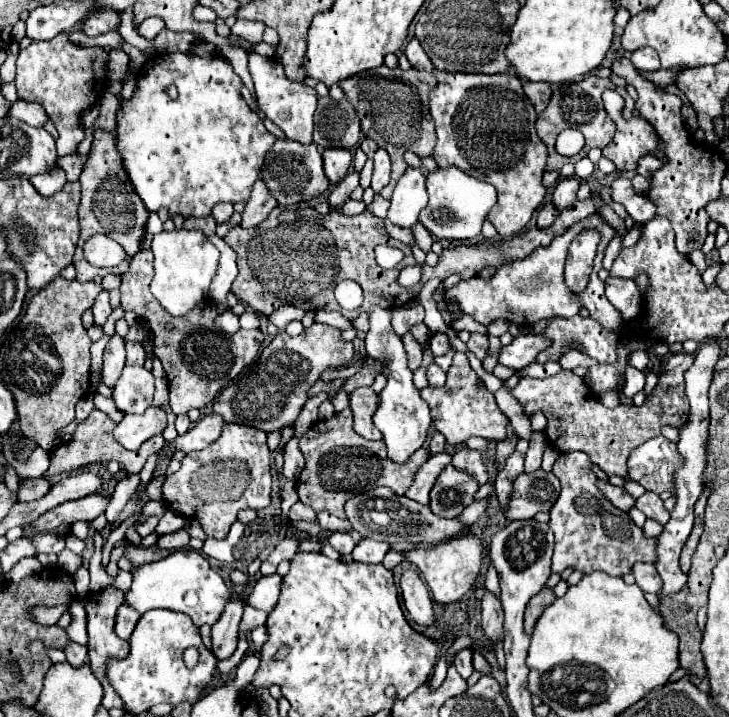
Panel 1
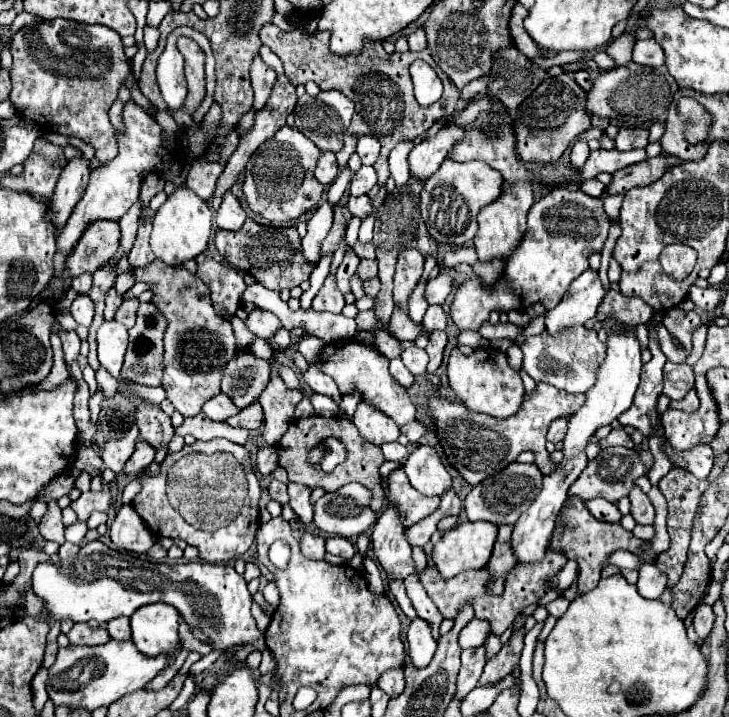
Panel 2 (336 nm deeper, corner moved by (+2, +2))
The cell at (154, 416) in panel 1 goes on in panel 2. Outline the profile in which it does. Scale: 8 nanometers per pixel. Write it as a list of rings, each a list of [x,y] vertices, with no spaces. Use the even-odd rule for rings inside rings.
[[[131,423],[129,431],[123,437],[113,437],[105,443],[101,459],[103,459],[103,467],[111,469],[115,473],[119,473],[123,469],[123,465],[127,463],[127,459],[131,457],[135,443],[139,439],[139,429],[137,423]]]

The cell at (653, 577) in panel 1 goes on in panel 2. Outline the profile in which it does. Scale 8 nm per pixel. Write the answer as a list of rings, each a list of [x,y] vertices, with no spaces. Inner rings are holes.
[[[643,563],[639,569],[639,581],[637,581],[639,595],[645,599],[659,599],[665,587],[667,587],[665,573],[661,573],[655,563]]]

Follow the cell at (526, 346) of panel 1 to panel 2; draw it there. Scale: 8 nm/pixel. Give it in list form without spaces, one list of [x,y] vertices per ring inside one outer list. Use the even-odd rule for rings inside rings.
[[[587,269],[569,285],[569,291],[559,305],[545,313],[545,331],[549,335],[557,335],[573,325],[583,325],[587,319],[595,317],[603,295],[605,289],[597,271]]]

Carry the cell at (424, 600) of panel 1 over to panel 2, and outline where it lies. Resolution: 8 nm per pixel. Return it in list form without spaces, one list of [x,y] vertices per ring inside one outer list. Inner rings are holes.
[[[415,617],[409,625],[407,641],[409,641],[409,659],[411,659],[411,663],[419,669],[429,665],[429,661],[433,659],[433,653],[437,649],[437,641],[431,635],[431,625],[425,619]]]

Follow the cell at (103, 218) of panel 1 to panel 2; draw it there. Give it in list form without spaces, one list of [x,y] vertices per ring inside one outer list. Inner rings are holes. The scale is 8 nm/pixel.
[[[93,221],[65,261],[69,277],[77,277],[85,271],[95,273],[99,265],[107,263],[117,253],[119,239],[121,227],[117,221]]]

